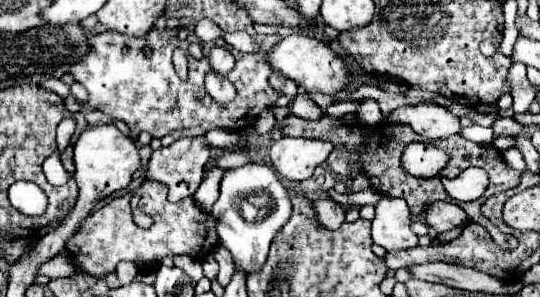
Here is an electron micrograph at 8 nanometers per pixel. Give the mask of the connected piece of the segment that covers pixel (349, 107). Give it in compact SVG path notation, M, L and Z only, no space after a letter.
M336 102L336 104L326 108L326 114L332 118L344 116L344 114L356 114L358 106L360 106L360 102Z

